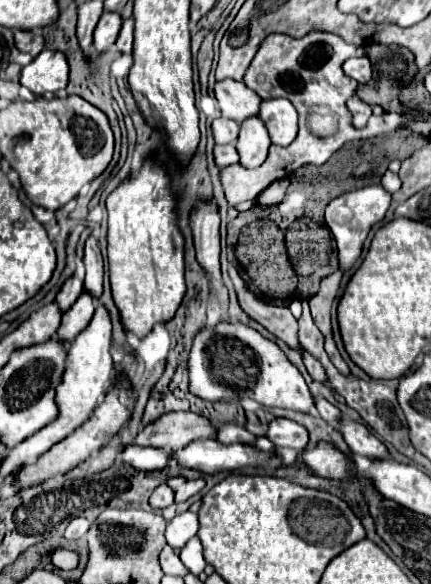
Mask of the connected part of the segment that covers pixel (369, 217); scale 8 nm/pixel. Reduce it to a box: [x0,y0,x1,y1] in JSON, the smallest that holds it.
[326,185,390,273]

